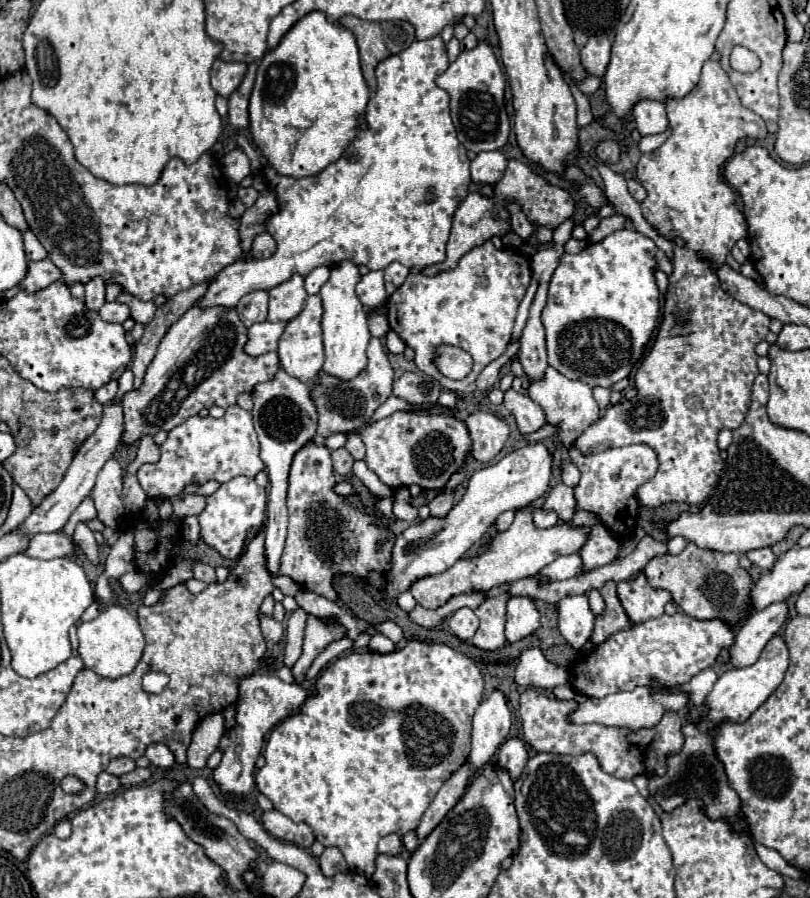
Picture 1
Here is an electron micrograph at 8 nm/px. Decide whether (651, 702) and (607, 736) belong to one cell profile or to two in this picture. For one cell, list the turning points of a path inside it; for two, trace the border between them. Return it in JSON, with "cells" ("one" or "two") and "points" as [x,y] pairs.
{"cells":"two","points":[[583,724],[597,723],[608,727],[625,727],[638,730],[654,727],[654,725],[660,722],[665,712],[675,711],[677,713]]}

